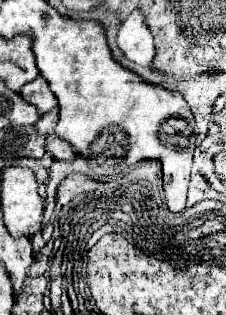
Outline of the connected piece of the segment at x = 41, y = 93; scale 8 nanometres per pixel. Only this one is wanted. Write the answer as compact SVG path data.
M37 76L33 82L27 84L27 88L21 88L21 96L27 98L27 102L39 106L41 114L45 114L57 106L57 98L55 98L55 94L51 94L47 80L43 76Z

